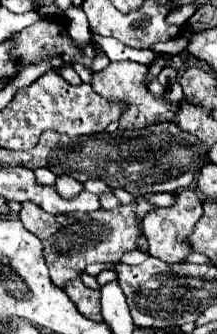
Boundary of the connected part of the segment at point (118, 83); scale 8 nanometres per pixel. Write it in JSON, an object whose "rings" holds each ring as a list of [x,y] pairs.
{"rings":[[[117,61],[117,63],[109,63],[103,71],[95,73],[91,79],[91,85],[95,89],[95,93],[99,93],[105,99],[123,99],[129,103],[129,109],[121,115],[119,119],[119,131],[127,131],[127,129],[143,129],[155,123],[163,123],[163,121],[173,121],[177,109],[169,107],[163,103],[163,99],[151,97],[151,93],[147,91],[143,79],[147,73],[147,65],[141,63],[133,63],[133,61]]]}

